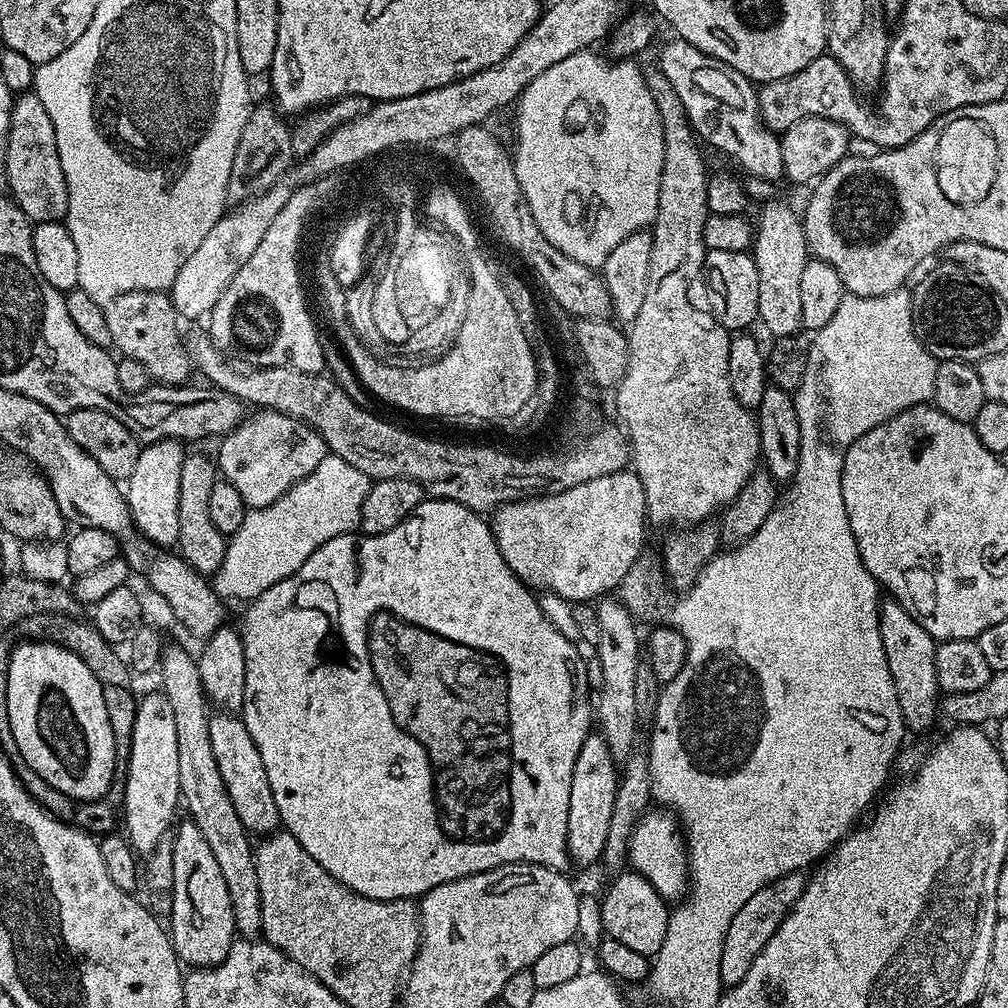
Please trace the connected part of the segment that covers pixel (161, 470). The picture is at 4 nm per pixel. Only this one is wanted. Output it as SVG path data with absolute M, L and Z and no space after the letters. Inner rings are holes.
M160 440L157 444L141 447L134 474L126 481L126 499L135 531L157 546L172 546L178 538L178 489L182 483L182 462L185 445L178 440Z

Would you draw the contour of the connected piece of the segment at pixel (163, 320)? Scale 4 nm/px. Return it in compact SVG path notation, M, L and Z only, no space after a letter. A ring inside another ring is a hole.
M134 290L126 294L118 294L109 304L103 305L107 329L113 339L111 347L120 356L134 358L134 362L142 362L156 384L180 386L185 383L190 372L190 361L186 351L186 340L176 329L178 317L172 305L171 295L167 291L151 292L150 290Z

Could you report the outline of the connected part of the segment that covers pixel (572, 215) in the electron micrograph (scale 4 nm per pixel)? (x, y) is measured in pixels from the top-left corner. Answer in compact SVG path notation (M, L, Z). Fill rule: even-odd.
M628 62L616 72L616 76L572 76L569 80L548 80L552 78L541 78L530 82L530 86L526 86L526 90L521 94L518 103L515 105L516 111L516 152L514 148L514 163L516 166L516 177L522 186L522 194L526 198L526 202L530 206L530 214L534 214L534 222L538 222L538 230L542 230L542 234L547 238L554 247L562 250L562 254L566 254L566 258L574 258L574 262L582 262L582 266L593 270L603 269L606 258L610 254L610 250L614 250L614 246L618 246L618 242L622 242L626 238L630 238L630 234L635 232L643 232L651 225L656 218L658 210L658 190L660 189L660 179L662 178L662 158L664 157L664 143L662 142L662 122L660 121L660 111L658 106L654 106L654 98L650 98L650 90L646 90L646 82L642 78L640 68L635 63Z

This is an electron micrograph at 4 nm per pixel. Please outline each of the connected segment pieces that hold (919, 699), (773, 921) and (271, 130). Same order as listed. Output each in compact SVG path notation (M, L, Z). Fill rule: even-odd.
M888 598L880 606L880 633L886 650L886 666L890 666L890 678L894 678L894 694L898 694L898 706L902 710L904 727L909 733L924 732L938 719L938 701L942 693L934 666L937 641L933 640L900 603Z
M803 871L786 872L782 878L771 880L754 898L749 898L734 914L734 919L730 921L729 928L722 938L722 960L720 962L720 983L725 989L733 988L750 971L750 966L758 954L770 942L772 935L778 930L781 921L784 920L785 913L792 907L793 902L804 892L806 876Z
M257 103L253 107L242 130L242 138L238 138L238 150L234 154L234 166L230 166L228 183L228 199L233 205L261 196L275 184L281 183L285 179L284 171L294 163L292 128L289 122L284 121L287 119L271 103L268 104Z

